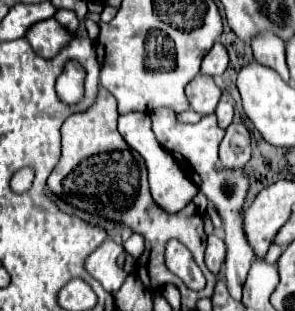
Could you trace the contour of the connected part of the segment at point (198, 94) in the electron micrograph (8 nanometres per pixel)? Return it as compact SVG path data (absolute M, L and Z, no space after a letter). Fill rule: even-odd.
M197 74L189 84L187 84L187 98L191 102L191 108L199 114L211 114L215 112L219 98L221 98L221 90L215 84L215 80L211 76L203 76Z

